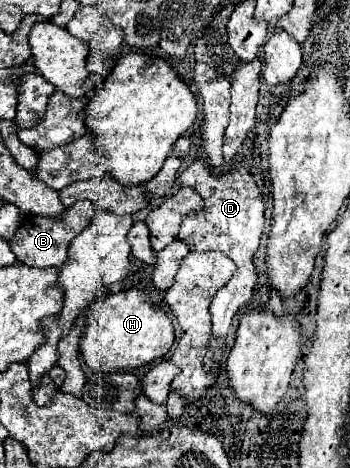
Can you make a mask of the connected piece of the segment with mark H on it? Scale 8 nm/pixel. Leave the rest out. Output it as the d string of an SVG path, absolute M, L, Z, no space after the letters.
M135 287L113 293L91 305L85 323L79 347L86 365L95 372L131 371L147 365L165 357L175 341L173 323L165 309L151 303L149 297Z

